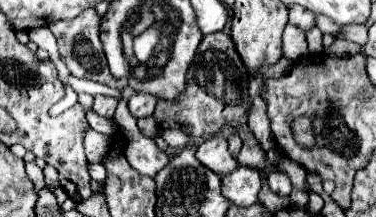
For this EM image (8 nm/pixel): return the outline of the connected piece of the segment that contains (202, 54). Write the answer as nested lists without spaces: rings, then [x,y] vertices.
[[[217,31],[205,35],[205,39],[201,41],[187,73],[187,89],[177,101],[159,101],[153,119],[161,129],[183,129],[191,137],[209,137],[215,135],[223,125],[231,125],[239,131],[243,139],[243,149],[247,147],[247,151],[241,151],[241,165],[257,167],[265,173],[265,151],[259,147],[247,125],[249,109],[249,71],[245,63],[241,63],[231,35],[225,31]]]

